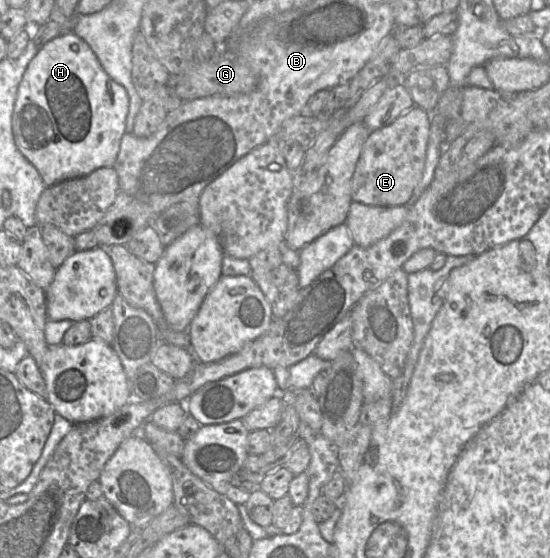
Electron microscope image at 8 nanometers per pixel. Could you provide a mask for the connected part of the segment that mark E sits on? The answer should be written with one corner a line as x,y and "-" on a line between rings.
414,106
390,125
370,133
352,177
352,200
370,206
406,205
425,167
431,113

